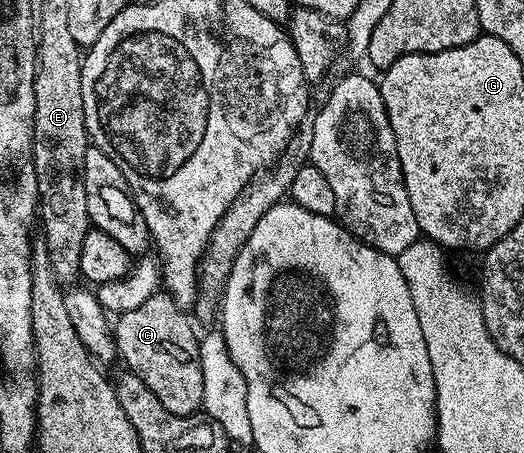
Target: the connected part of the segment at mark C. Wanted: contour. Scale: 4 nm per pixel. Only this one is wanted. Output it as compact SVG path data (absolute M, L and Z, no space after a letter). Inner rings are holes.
M159 289L144 305L129 313L117 316L113 324L117 358L123 359L125 370L131 371L156 397L168 413L191 415L202 407L204 373L202 372L202 347L191 316L165 290Z

